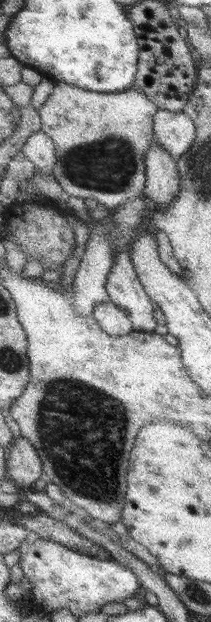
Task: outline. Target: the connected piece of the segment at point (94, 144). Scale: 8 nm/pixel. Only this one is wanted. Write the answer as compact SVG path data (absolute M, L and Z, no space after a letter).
M57 81L53 94L41 106L40 112L43 130L57 145L59 160L54 175L63 189L74 197L96 199L112 210L143 195L148 179L147 157L156 140L155 117L160 110L161 107L138 85L126 91L102 94Z

